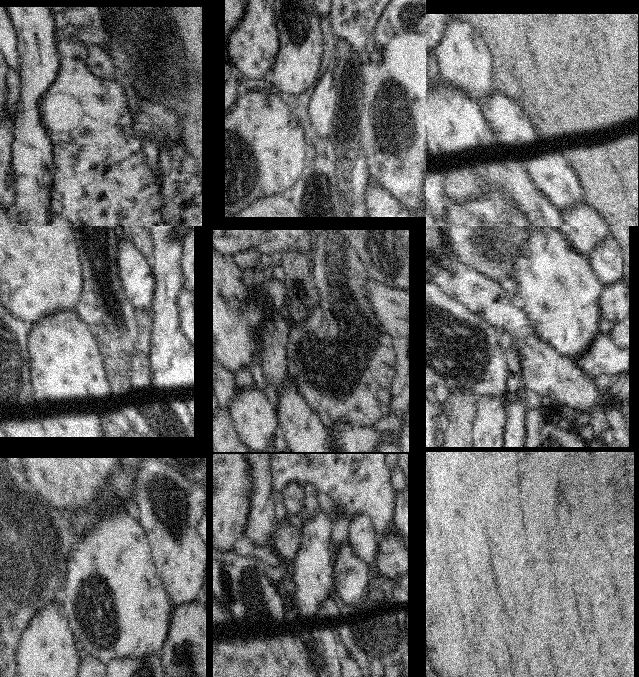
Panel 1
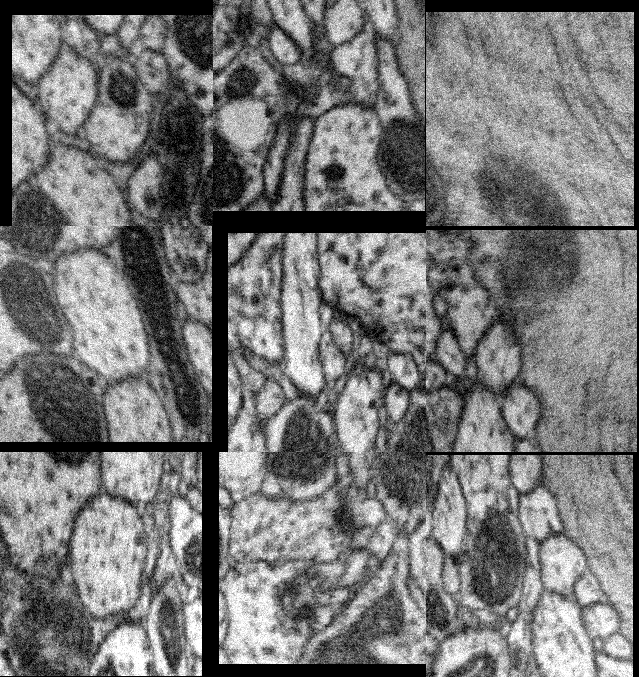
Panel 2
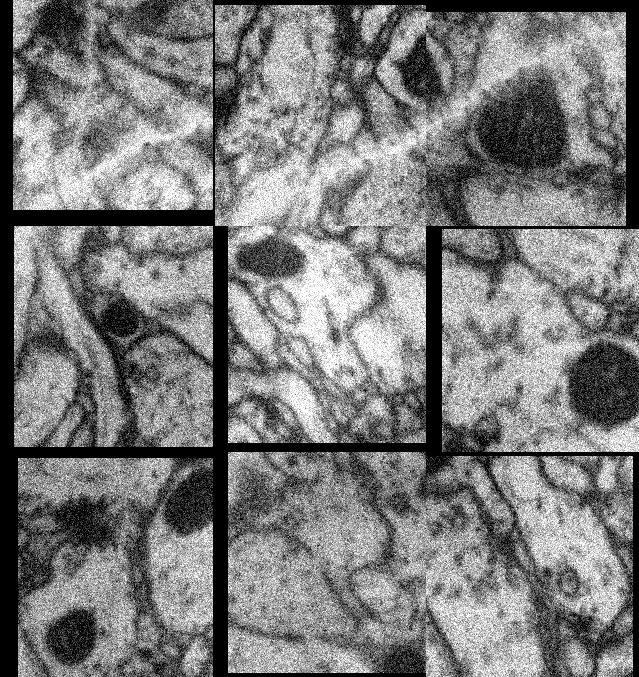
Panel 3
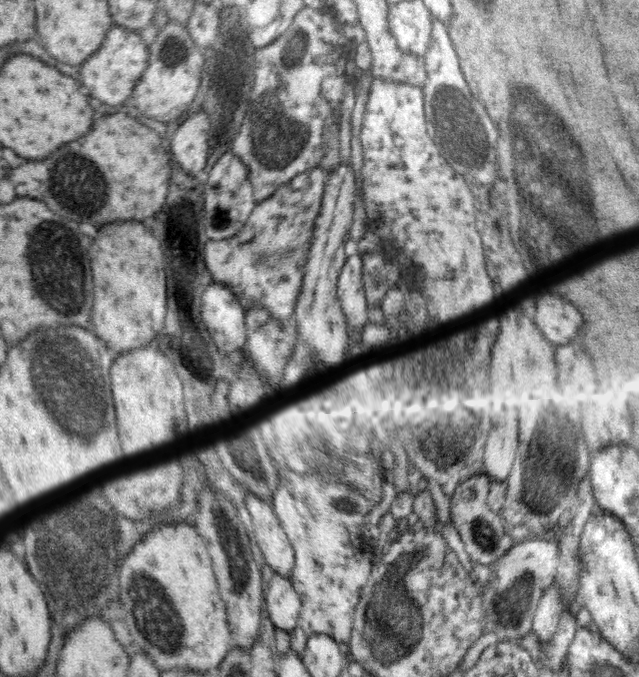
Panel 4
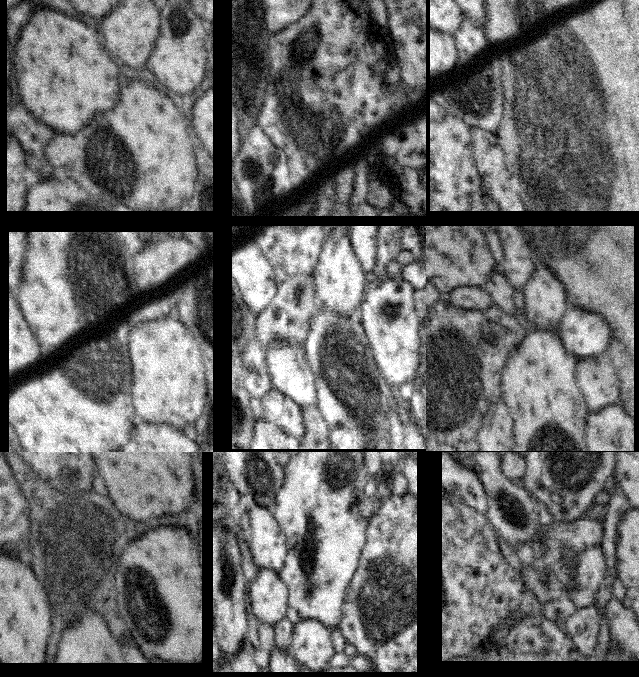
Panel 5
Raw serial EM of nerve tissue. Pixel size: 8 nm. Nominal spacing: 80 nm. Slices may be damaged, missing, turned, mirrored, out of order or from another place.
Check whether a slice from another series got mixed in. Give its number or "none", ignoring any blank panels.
3

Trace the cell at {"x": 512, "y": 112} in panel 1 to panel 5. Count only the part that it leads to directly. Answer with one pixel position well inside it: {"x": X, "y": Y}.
{"x": 585, "y": 334}

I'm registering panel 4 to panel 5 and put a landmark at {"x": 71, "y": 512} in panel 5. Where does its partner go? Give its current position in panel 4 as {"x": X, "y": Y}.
{"x": 73, "y": 525}

